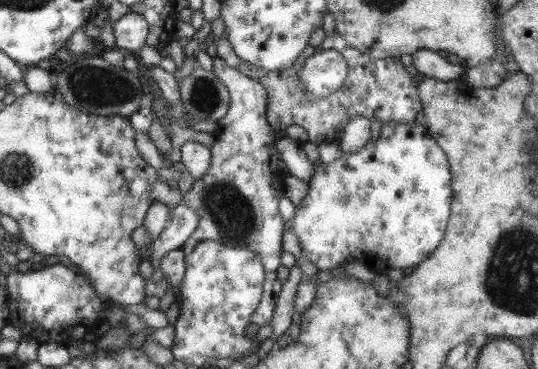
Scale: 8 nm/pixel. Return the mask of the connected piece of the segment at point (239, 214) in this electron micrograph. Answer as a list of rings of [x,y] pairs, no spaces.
[[[214,58],[212,73],[222,84],[226,85],[229,94],[229,104],[226,114],[215,121],[217,125],[213,136],[216,137],[214,144],[209,146],[210,150],[210,167],[206,169],[206,176],[195,180],[192,183],[192,189],[182,195],[182,204],[186,208],[190,208],[196,216],[198,216],[198,225],[192,231],[192,234],[187,238],[179,248],[183,256],[192,252],[196,243],[204,240],[216,240],[224,246],[234,246],[234,248],[246,248],[250,252],[254,252],[256,256],[260,256],[263,263],[263,271],[265,274],[263,280],[263,292],[254,313],[251,316],[251,323],[256,326],[268,325],[272,320],[272,315],[275,314],[274,302],[279,298],[280,282],[274,276],[276,268],[280,266],[280,238],[282,238],[282,218],[278,216],[278,200],[280,200],[280,188],[282,188],[282,179],[284,175],[278,176],[279,156],[274,156],[274,150],[270,150],[270,144],[274,144],[274,132],[270,130],[270,126],[266,124],[266,116],[262,118],[262,114],[266,114],[266,90],[260,84],[260,81],[254,80],[252,77],[245,76],[239,70],[229,68],[220,58]]]

